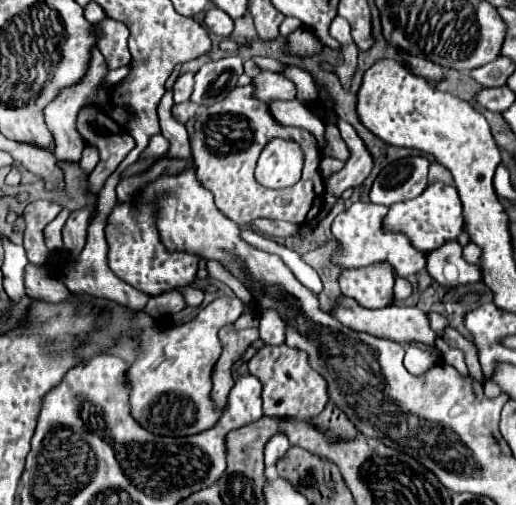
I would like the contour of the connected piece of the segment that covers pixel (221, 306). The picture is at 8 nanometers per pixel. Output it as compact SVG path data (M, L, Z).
M221 296L201 308L195 320L167 330L157 328L153 318L139 312L137 326L145 332L141 334L141 352L129 368L127 380L131 386L131 412L143 428L161 436L191 436L219 422L223 408L215 408L211 400L211 370L223 348L217 332L221 326L235 322L239 314L241 300L229 296Z

